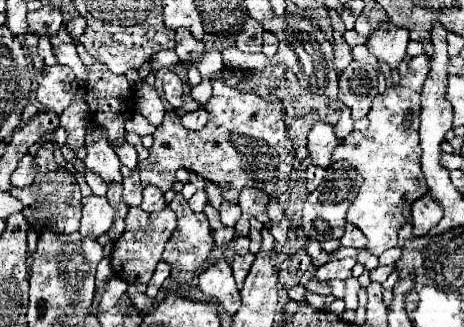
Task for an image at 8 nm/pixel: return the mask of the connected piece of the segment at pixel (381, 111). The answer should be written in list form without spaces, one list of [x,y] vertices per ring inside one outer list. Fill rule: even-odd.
[[[421,54],[413,57],[408,64],[408,71],[401,78],[400,84],[387,88],[383,94],[372,100],[372,108],[368,112],[370,128],[362,132],[352,132],[348,138],[340,140],[332,154],[332,162],[346,160],[352,168],[362,174],[362,184],[358,188],[356,198],[348,208],[346,220],[358,226],[368,238],[368,250],[374,256],[380,256],[384,250],[394,248],[398,244],[398,228],[408,222],[410,200],[418,200],[424,196],[426,184],[420,172],[420,142],[418,142],[418,129],[421,91],[429,72],[429,59]],[[408,108],[412,108],[412,120],[406,122],[405,116]]]

